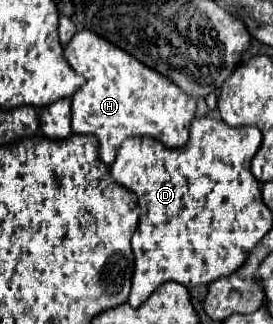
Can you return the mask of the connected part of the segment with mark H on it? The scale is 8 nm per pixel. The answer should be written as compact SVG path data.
M86 29L78 31L72 39L72 43L68 43L64 47L64 57L76 73L86 77L86 83L72 97L72 131L84 133L84 135L94 135L98 139L100 159L106 165L114 163L118 147L128 137L148 135L148 137L160 139L166 147L172 147L172 149L182 147L188 141L190 123L196 113L196 99L186 95L174 81L170 81L168 77L160 75L158 71L146 67L144 63L134 59L130 53L122 51L120 47L114 47L110 41L94 35L92 31L86 31Z

